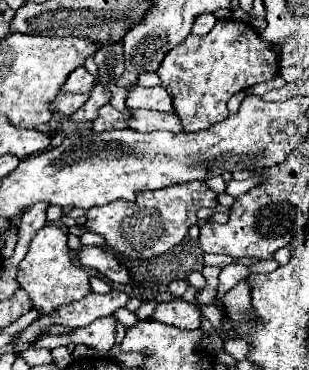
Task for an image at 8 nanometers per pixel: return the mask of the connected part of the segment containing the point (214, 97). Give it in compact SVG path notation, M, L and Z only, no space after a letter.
M219 20L207 36L189 34L185 42L173 48L161 68L159 78L163 80L165 90L173 96L173 106L183 122L185 130L197 132L207 130L229 116L227 100L259 82L271 80L279 70L279 48L275 44L263 42L259 32L239 20Z

